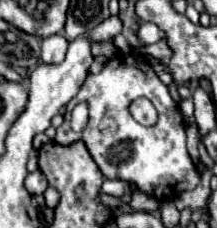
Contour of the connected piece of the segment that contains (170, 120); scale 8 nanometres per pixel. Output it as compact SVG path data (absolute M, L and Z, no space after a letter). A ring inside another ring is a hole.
M119 55L109 59L97 75L87 75L81 91L65 105L65 109L65 119L61 127L57 127L57 143L71 145L73 141L83 141L107 179L129 181L139 187L139 191L153 195L159 201L171 201L183 191L191 191L199 185L201 179L197 167L185 151L185 125L181 111L169 95L169 89L161 83L151 65L143 61L143 57ZM137 97L147 97L155 105L159 113L157 125L143 127L135 123L129 105ZM81 101L89 105L89 123L81 133L75 133L69 127L69 119L73 107Z

